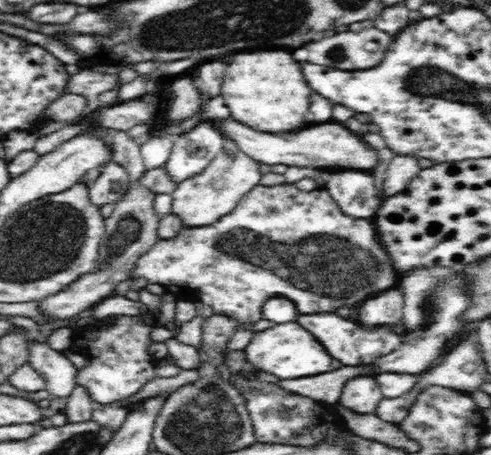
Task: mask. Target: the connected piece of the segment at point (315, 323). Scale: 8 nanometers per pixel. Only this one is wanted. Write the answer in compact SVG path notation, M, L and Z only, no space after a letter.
M321 313L315 315L299 315L297 322L299 322L305 330L309 330L309 332L325 346L325 350L327 350L335 360L343 362L345 366L369 364L369 360L377 360L377 356L385 356L385 352L393 352L393 348L397 348L397 340L401 340L401 336L397 336L397 328L401 328L401 324L395 326L395 328L373 328L373 332L369 332L369 328L359 326L359 324L351 322L351 320L345 320L345 318L337 316L337 314L325 314L325 316L321 316Z

